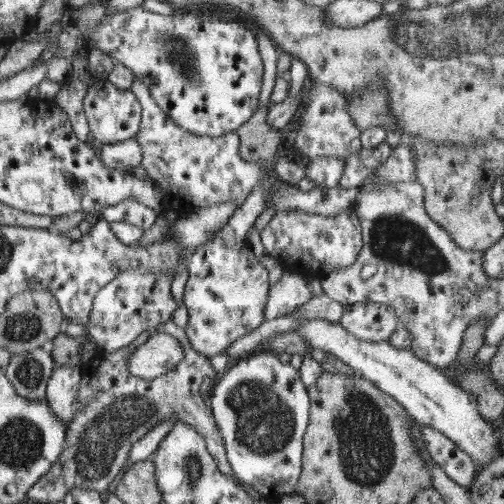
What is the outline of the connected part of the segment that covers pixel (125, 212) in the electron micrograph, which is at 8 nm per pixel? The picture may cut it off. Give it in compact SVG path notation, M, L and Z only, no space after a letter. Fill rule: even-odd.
M124 199L116 205L110 205L103 210L99 218L112 222L126 222L144 230L148 230L155 223L160 214L136 199Z

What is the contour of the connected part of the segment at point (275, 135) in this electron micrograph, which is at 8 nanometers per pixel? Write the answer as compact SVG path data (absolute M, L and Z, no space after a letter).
M268 102L266 106L258 109L256 114L252 115L252 118L248 119L248 122L244 123L244 126L240 127L237 132L239 134L239 152L248 163L254 162L254 164L264 166L271 164L276 159L281 132L268 126L268 108L270 106L270 102Z

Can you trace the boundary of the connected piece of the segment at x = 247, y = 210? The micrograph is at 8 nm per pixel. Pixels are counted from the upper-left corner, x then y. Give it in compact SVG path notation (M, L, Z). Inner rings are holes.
M256 186L248 198L244 199L241 207L232 214L232 217L222 229L214 232L214 235L200 245L196 251L192 251L186 259L188 277L184 291L184 304L189 311L189 324L185 329L187 338L192 343L192 348L201 355L209 357L226 352L232 343L240 337L255 331L262 322L262 310L266 307L266 294L268 294L268 270L260 264L260 260L252 254L250 246L246 244L246 232L254 225L256 219L264 212L266 206L266 187Z

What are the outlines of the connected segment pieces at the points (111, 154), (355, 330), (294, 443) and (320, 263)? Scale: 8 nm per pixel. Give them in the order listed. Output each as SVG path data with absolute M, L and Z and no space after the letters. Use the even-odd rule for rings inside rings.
M134 138L114 144L104 144L101 156L101 160L108 167L130 172L132 168L142 163L143 151L139 141Z
M372 301L346 305L340 324L360 340L386 342L398 329L398 315L394 312L394 307Z
M268 350L245 356L215 379L209 399L234 478L254 487L262 498L296 493L311 408L310 392L299 369L282 363Z
M350 206L334 217L310 214L304 210L278 211L259 232L264 252L298 275L325 275L356 262L363 250L363 229L358 214Z

